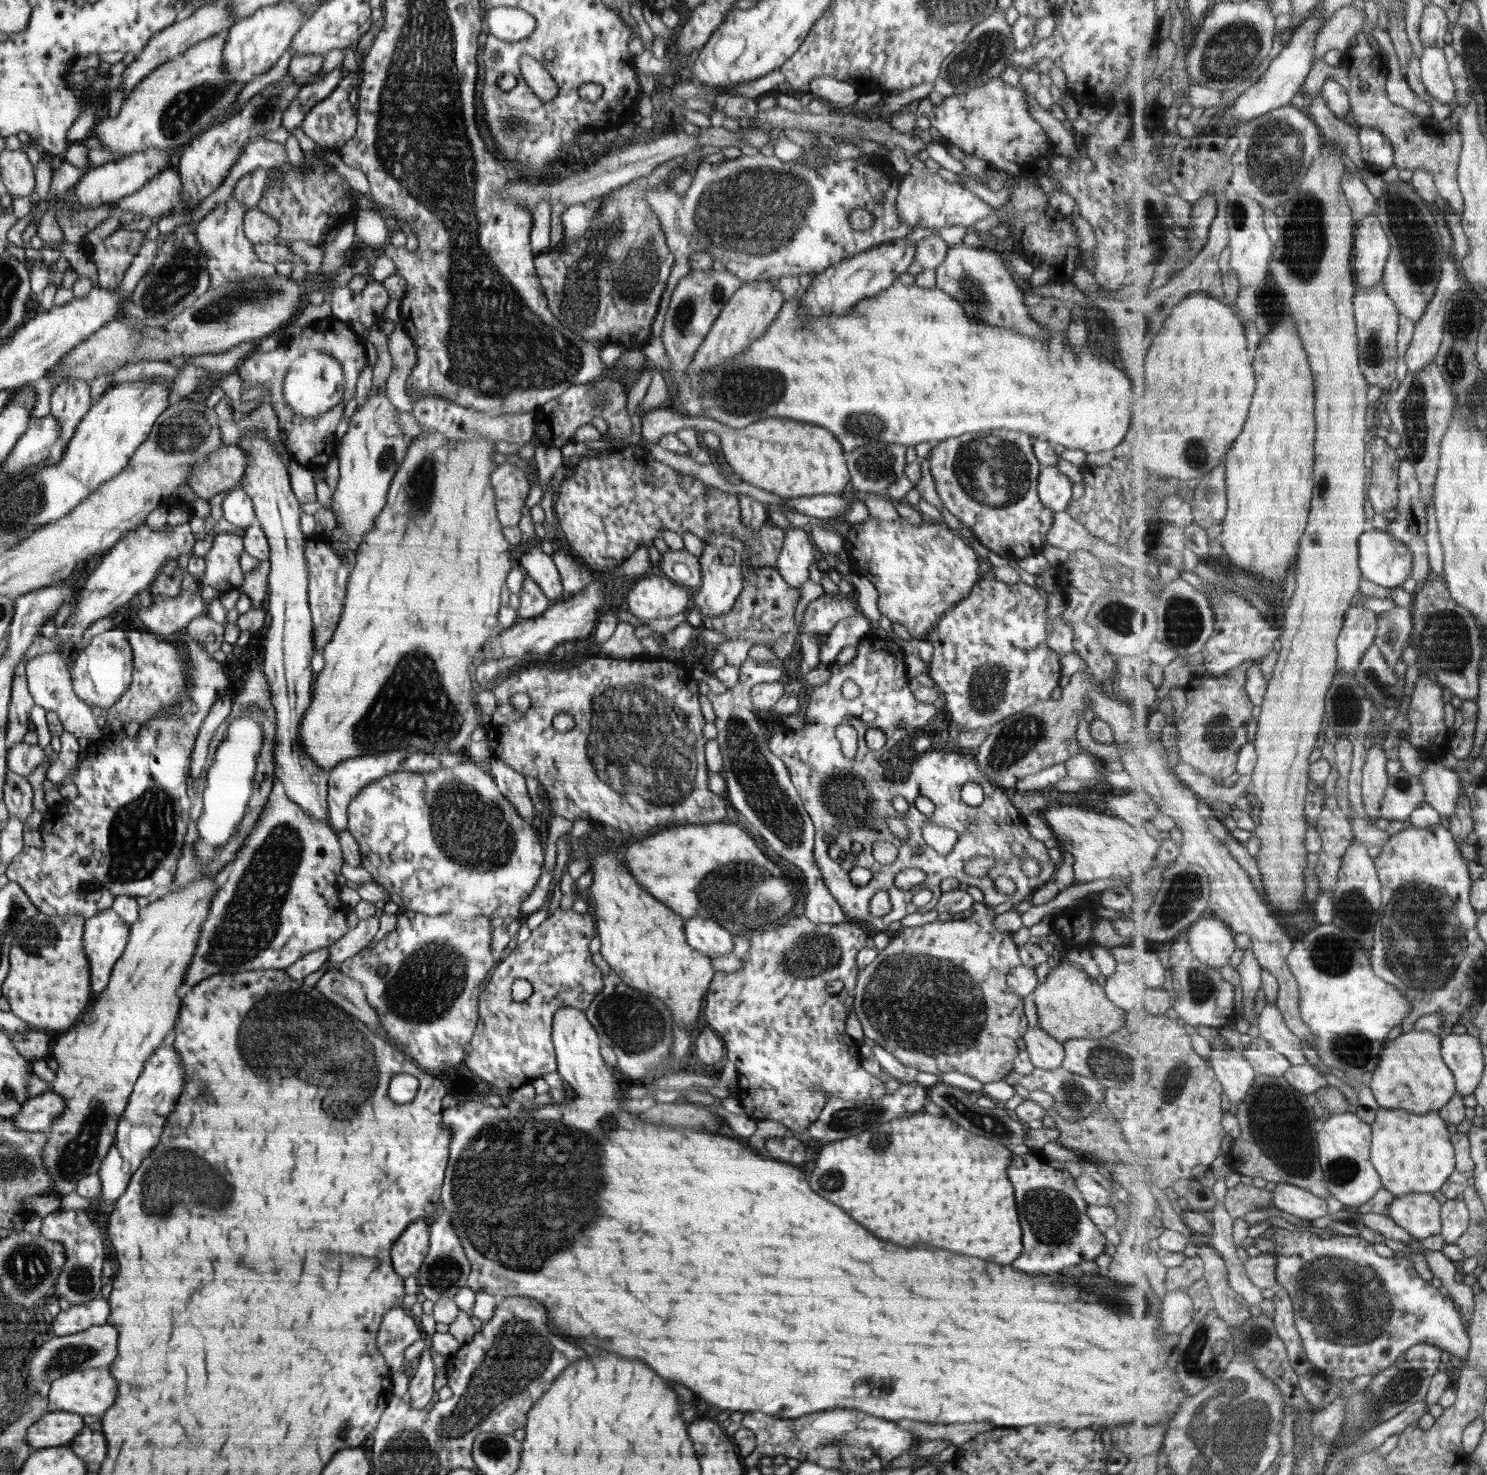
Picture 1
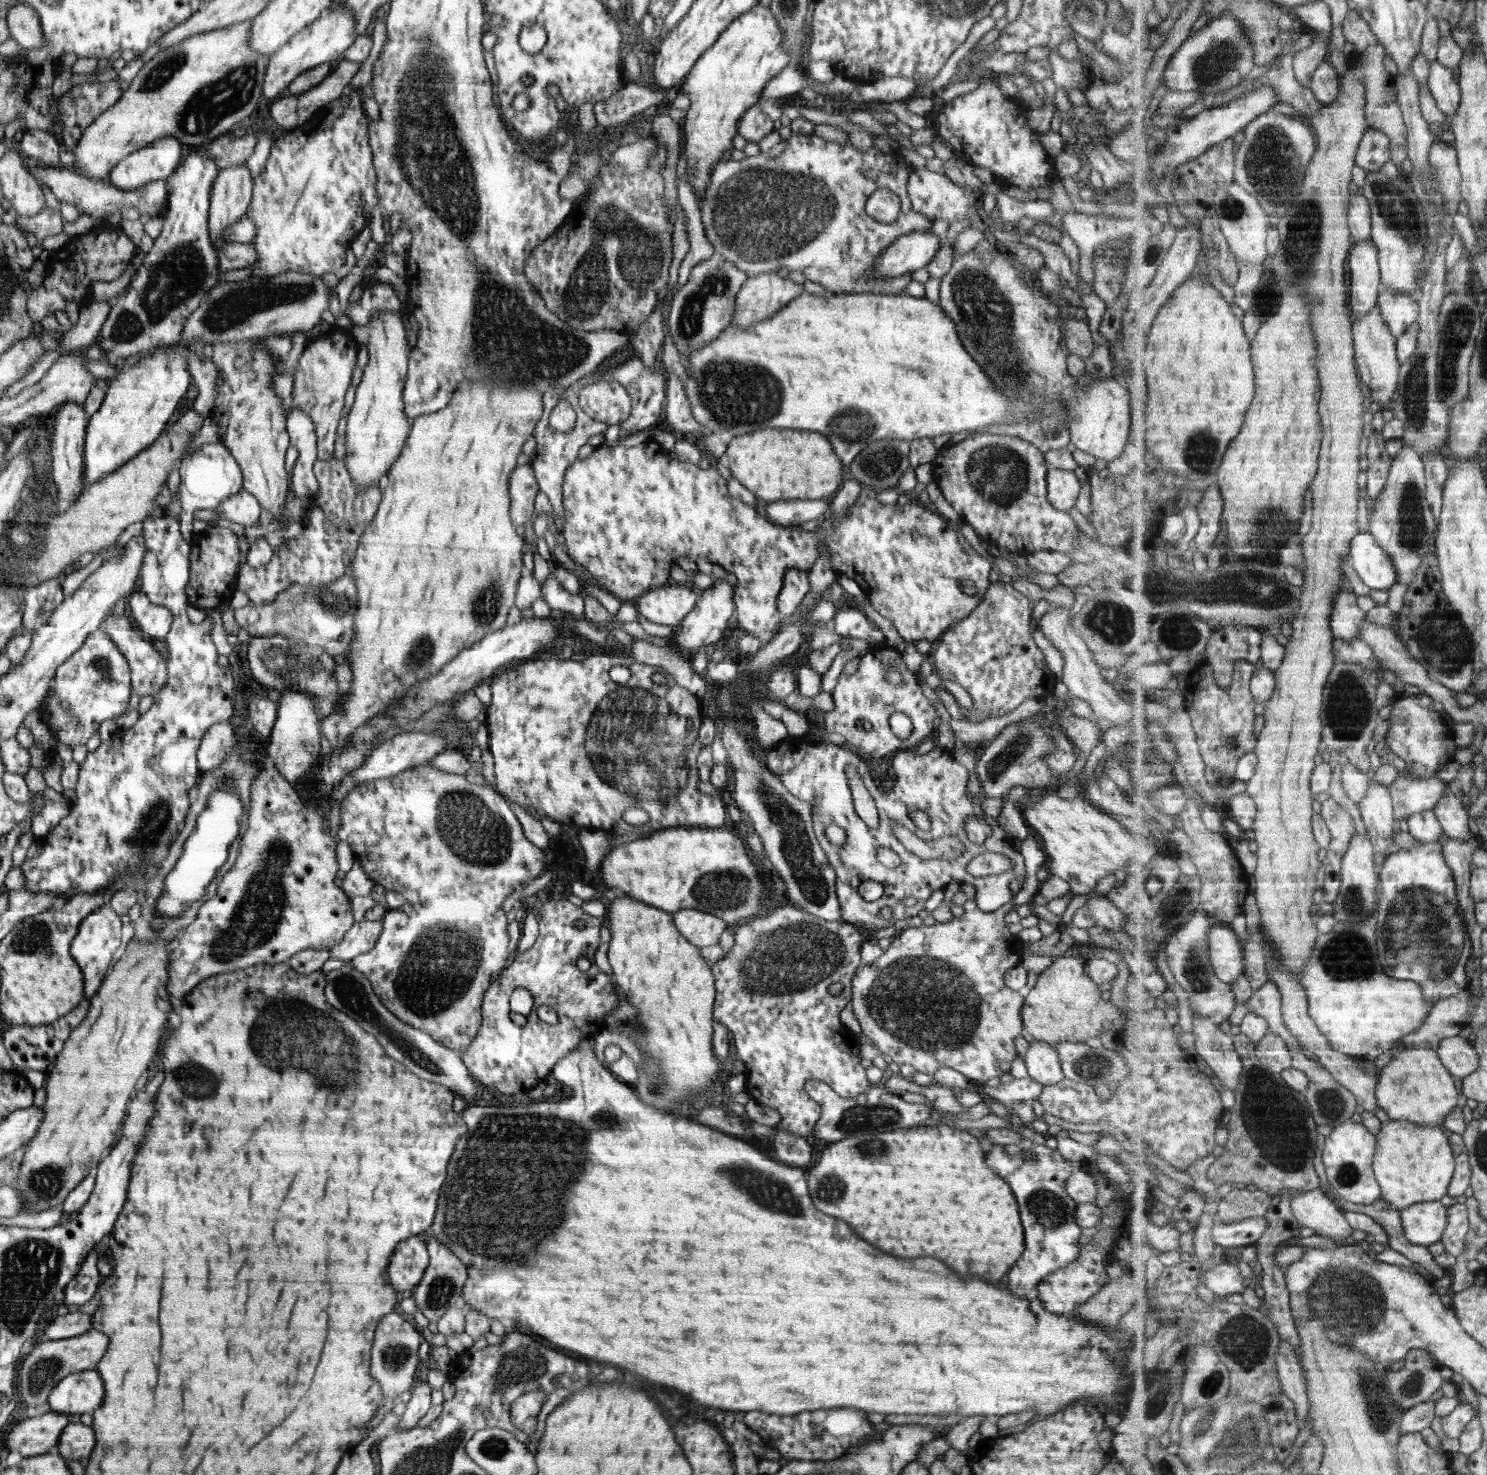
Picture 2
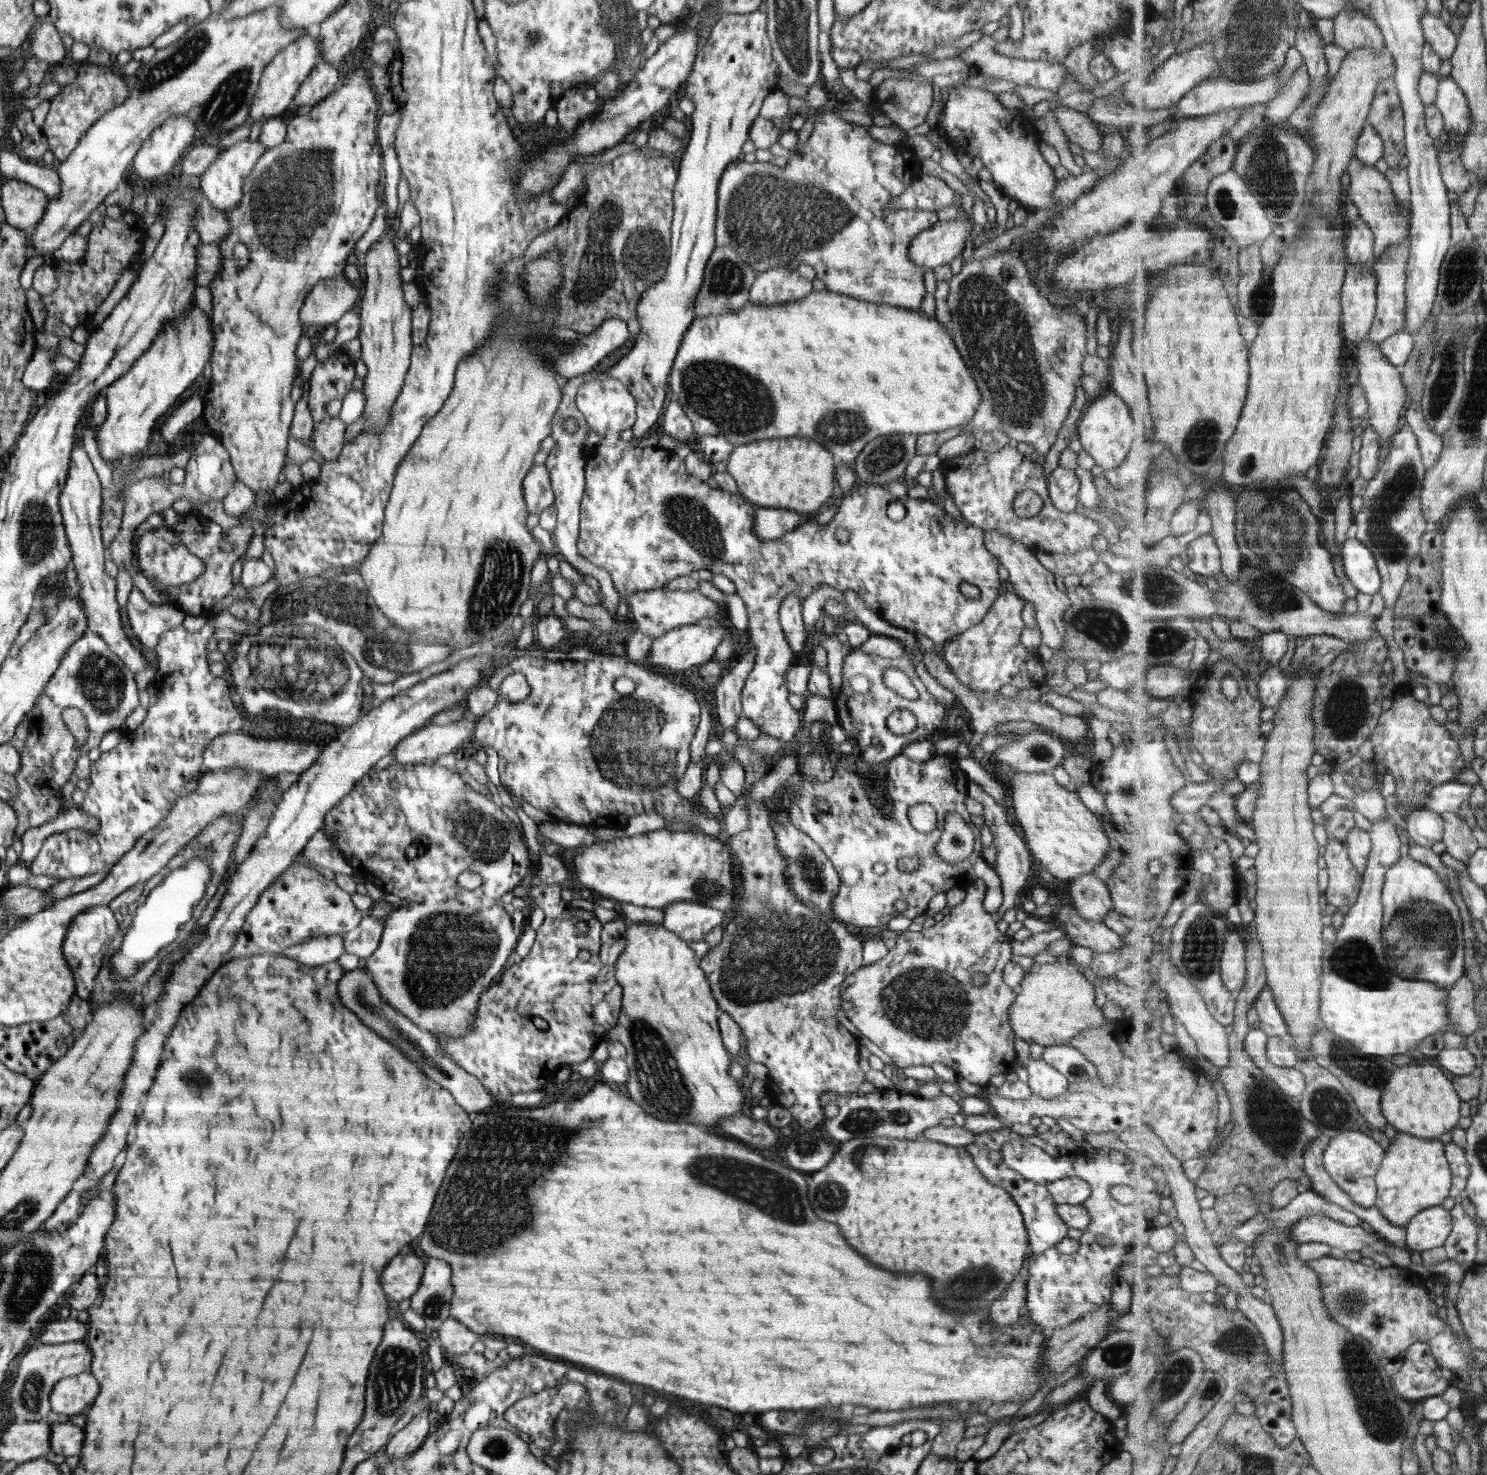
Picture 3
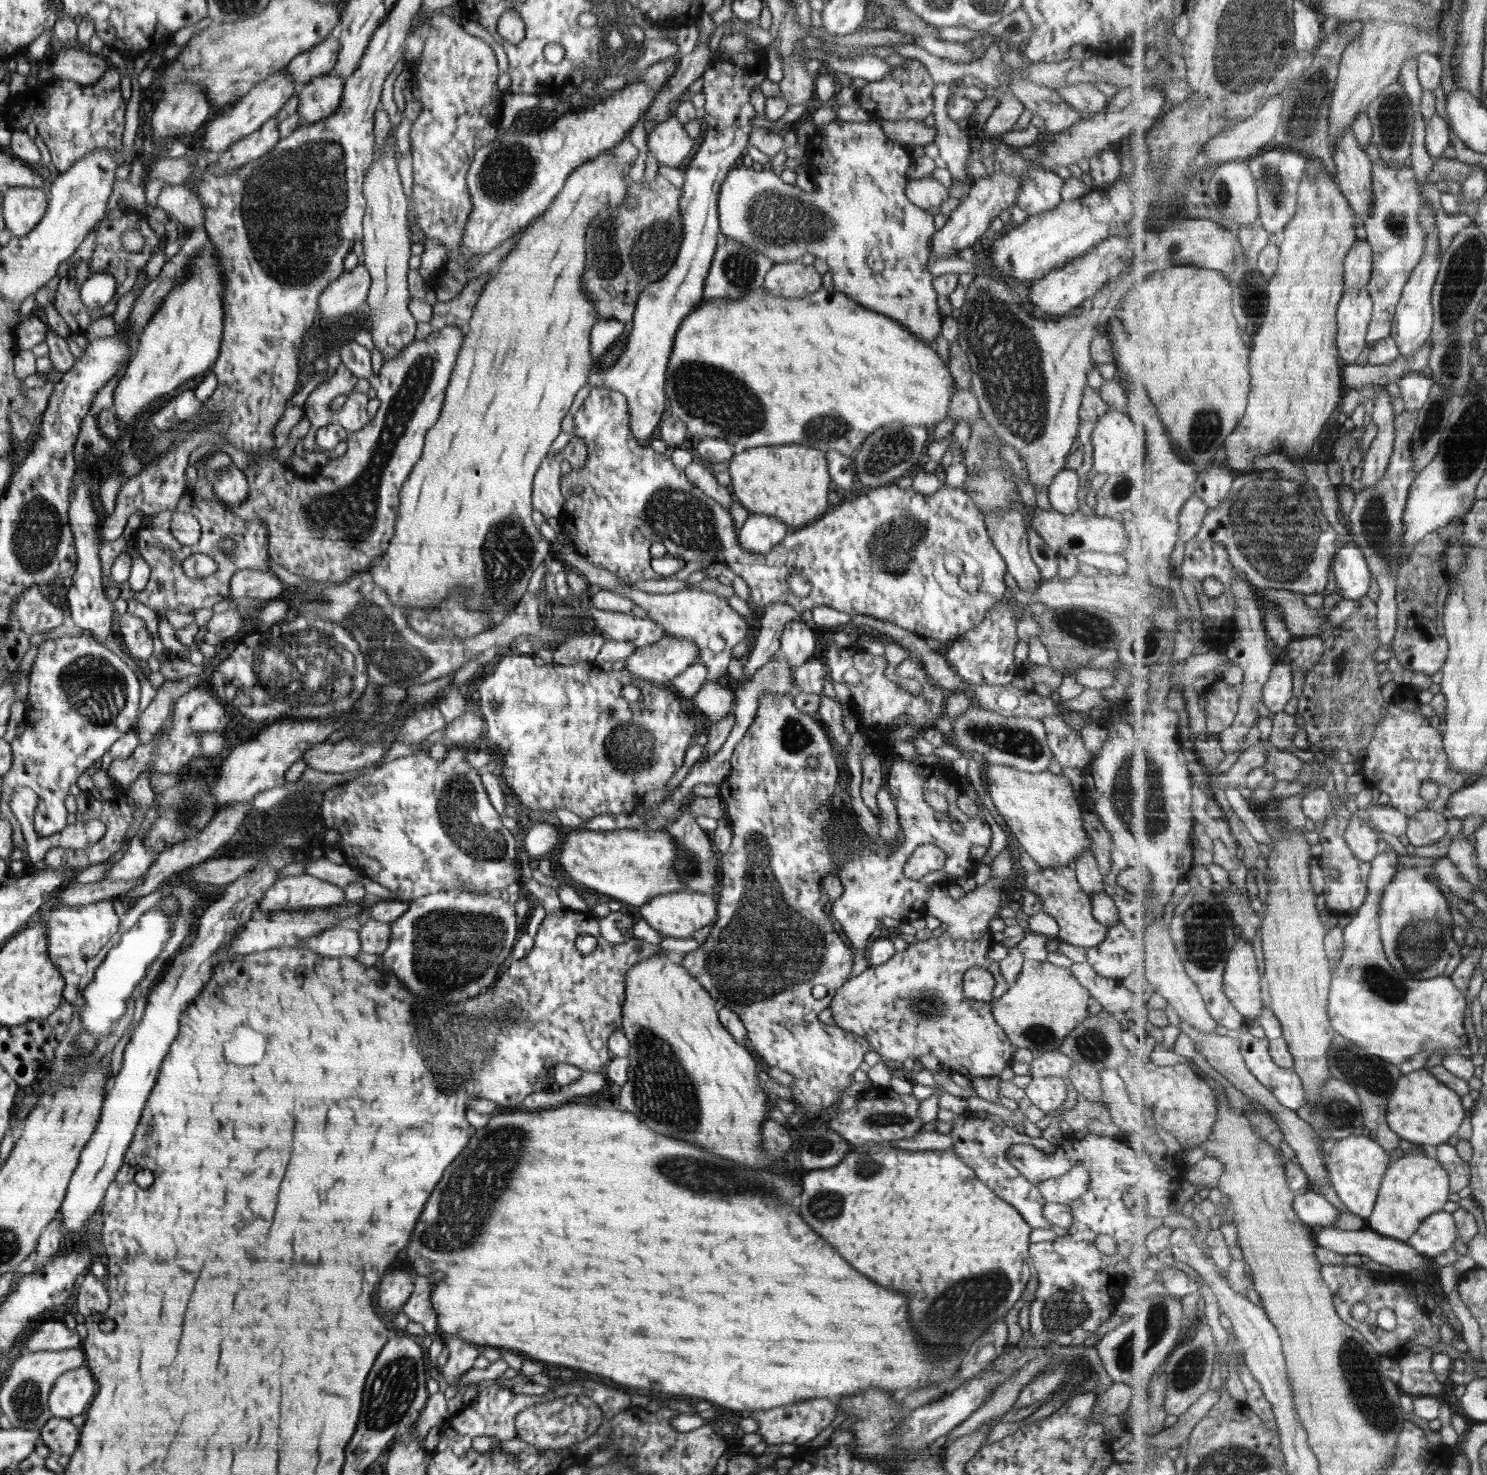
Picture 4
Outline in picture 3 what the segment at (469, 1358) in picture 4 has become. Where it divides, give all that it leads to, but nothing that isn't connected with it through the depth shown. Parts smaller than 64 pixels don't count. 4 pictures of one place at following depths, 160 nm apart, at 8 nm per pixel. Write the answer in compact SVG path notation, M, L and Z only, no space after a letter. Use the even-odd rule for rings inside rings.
M450 1316L437 1328L435 1339L449 1354L464 1354L479 1340L479 1335L472 1332L462 1321Z

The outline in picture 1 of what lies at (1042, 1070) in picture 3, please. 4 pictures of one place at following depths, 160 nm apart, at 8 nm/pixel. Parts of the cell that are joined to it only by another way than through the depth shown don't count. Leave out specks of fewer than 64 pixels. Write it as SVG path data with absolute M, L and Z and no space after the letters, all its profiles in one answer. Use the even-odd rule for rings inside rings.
M1038 1025L1028 1029L1023 1039L1035 1068L1052 1070L1062 1065L1065 1048L1062 1043L1056 1042L1052 1036L1048 1036L1042 1028L1038 1028Z

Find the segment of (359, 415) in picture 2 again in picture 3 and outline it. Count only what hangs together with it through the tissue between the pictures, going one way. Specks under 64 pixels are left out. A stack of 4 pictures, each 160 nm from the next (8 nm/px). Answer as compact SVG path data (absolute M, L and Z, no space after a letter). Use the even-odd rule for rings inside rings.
M397 217L386 218L386 230L381 237L366 252L365 274L362 283L359 317L360 330L358 340L361 342L361 359L366 364L367 374L363 378L364 388L361 390L366 397L366 405L362 412L364 419L363 432L368 428L384 428L390 419L390 409L394 407L397 396L403 387L411 363L412 325L410 313L412 309L404 301L398 253L393 231Z

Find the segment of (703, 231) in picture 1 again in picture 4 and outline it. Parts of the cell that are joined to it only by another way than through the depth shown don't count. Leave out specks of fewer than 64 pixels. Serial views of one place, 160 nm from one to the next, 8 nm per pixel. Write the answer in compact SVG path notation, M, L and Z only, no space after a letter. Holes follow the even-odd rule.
M839 119L817 127L806 145L808 156L813 159L811 170L815 179L815 187L812 192L806 192L797 185L784 183L779 176L768 168L754 170L752 166L746 167L743 164L739 164L730 170L729 174L723 180L719 192L718 217L721 230L720 234L725 236L725 238L742 243L750 250L757 250L760 254L768 256L770 260L773 260L774 265L794 259L801 260L802 255L806 252L810 252L815 258L826 260L830 274L832 274L834 290L844 293L858 304L861 304L861 306L865 306L868 310L873 310L890 317L898 324L904 325L910 332L913 332L922 340L935 346L936 335L941 332L941 324L945 320L942 316L942 308L937 305L937 292L933 287L934 273L930 271L929 266L929 261L932 257L929 240L934 234L934 220L932 220L932 216L926 218L927 212L913 205L906 196L907 170L910 163L914 161L910 148L888 138L878 122L873 122L873 120L866 122L846 122L840 121Z

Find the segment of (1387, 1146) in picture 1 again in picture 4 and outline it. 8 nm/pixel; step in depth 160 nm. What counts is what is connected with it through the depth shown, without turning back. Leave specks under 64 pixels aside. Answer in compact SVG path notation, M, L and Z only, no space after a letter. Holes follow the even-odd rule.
M1429 1146L1412 1149L1391 1164L1388 1174L1384 1176L1379 1203L1374 1214L1368 1218L1370 1228L1382 1234L1408 1241L1419 1231L1424 1220L1436 1212L1442 1212L1452 1200L1451 1173L1442 1159L1439 1159Z

